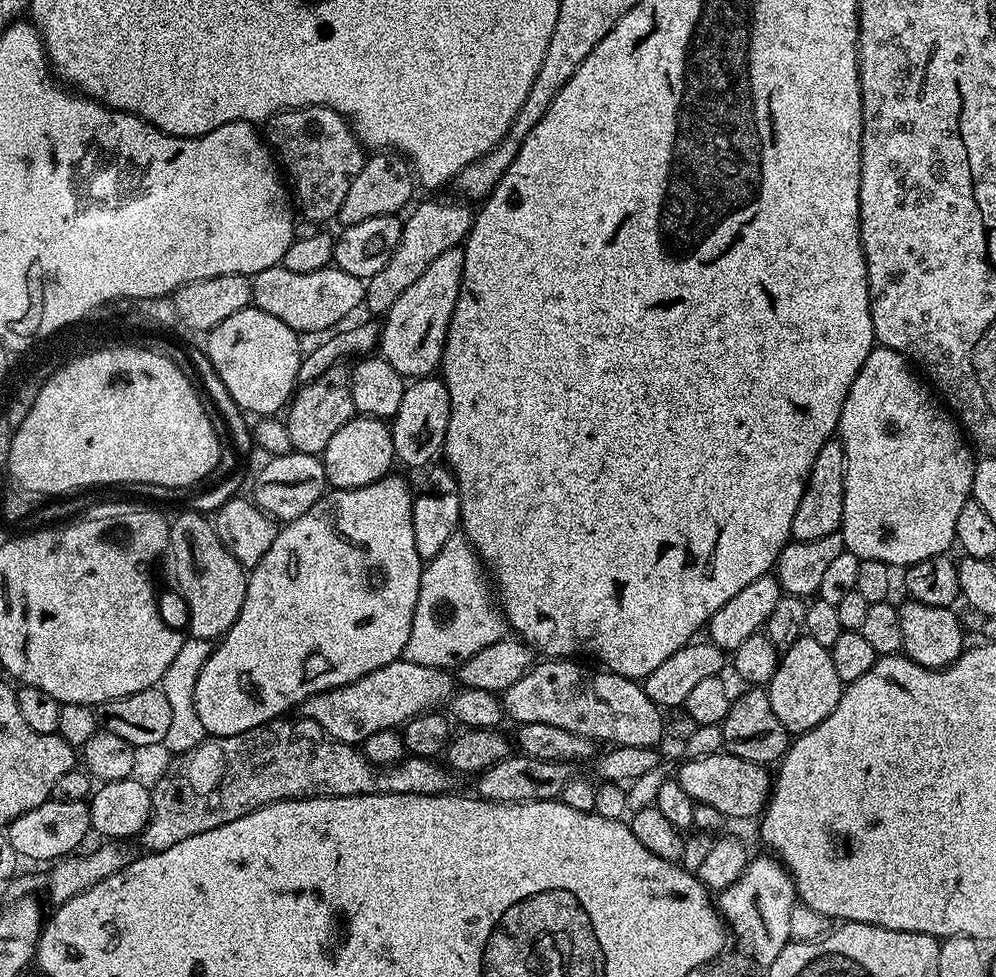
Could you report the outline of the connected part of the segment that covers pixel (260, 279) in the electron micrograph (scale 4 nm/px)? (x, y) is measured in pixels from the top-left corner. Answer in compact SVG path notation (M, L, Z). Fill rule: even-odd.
M277 266L262 270L257 276L251 277L251 281L254 307L278 318L278 322L286 322L286 326L293 328L297 334L327 333L344 322L339 320L346 319L364 303L365 281L335 266L314 270L314 274L294 274L294 270Z

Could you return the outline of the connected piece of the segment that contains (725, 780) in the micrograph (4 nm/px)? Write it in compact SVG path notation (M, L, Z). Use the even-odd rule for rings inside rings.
M727 750L719 751L713 756L688 760L681 766L678 779L682 790L686 790L693 802L714 806L714 810L718 810L721 817L733 816L736 820L744 820L747 816L759 817L772 791L773 773L763 764L731 756Z

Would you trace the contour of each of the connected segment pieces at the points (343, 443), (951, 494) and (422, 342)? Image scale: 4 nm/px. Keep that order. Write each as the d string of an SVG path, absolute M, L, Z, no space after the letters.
M353 415L346 426L342 426L342 430L338 430L338 434L326 442L322 459L328 484L333 489L370 486L393 471L396 455L391 427L383 419L374 416Z
M883 346L873 347L872 353L862 364L862 370L858 370L858 378L854 378L854 386L850 386L850 394L846 394L846 402L842 406L838 429L838 439L846 454L844 517L840 523L845 549L849 553L853 552L860 560L877 560L889 566L897 566L896 564L907 566L922 562L926 558L942 556L949 551L948 547L953 547L956 544L958 513L962 511L962 506L966 506L966 502L972 495L972 479L976 469L976 460L974 455L972 456L973 449L970 447L961 425L954 419L953 413L937 399L933 389L923 379L920 381L912 371L914 371L913 365L901 352L895 352Z
M463 247L442 250L442 254L438 254L438 258L426 266L426 271L399 296L398 302L383 313L378 352L383 360L394 366L394 370L398 370L400 376L419 378L433 375L439 369L446 330L462 286L463 269Z

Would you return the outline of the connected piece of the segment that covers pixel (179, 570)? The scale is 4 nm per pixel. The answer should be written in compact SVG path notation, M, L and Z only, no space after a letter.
M187 510L181 516L171 517L168 529L168 542L170 545L170 556L176 563L176 584L180 587L180 596L188 607L188 628L191 638L202 638L203 640L219 641L234 626L238 614L242 610L242 602L246 598L246 586L248 577L244 565L222 546L222 542L216 533L216 525L205 513L195 510Z

